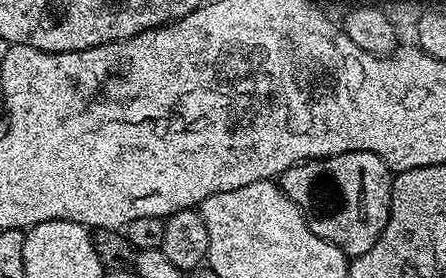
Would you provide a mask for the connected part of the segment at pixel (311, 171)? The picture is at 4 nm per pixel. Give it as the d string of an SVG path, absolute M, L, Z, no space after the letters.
M346 152L345 154L330 156L329 158L310 158L306 162L299 162L298 165L291 166L285 174L280 175L278 185L287 198L292 200L297 208L304 213L306 224L310 228L310 232L314 232L314 236L318 236L322 240L330 240L330 244L334 244L343 254L355 256L362 252L367 252L369 248L374 248L378 236L382 236L382 232L386 228L386 220L388 219L390 204L392 203L393 177L393 171L378 156L374 156L370 152Z

